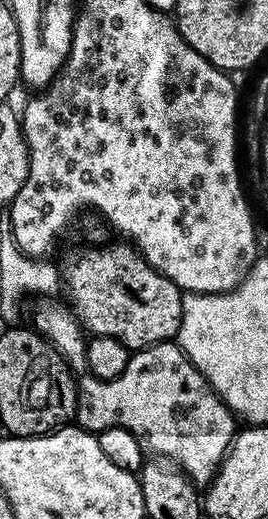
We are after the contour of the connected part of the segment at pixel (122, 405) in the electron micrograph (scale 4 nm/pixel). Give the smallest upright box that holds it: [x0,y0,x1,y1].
[76,340,236,487]

